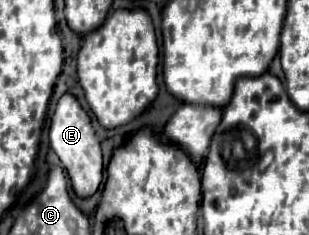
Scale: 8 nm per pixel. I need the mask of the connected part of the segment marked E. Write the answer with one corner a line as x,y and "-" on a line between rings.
64,94
58,100
58,106
52,114
52,124
50,124
50,146
60,158
62,166
66,168
72,188
76,196
80,198
90,198
102,184
102,170
104,170
104,158
102,158
102,148
100,140
96,138
96,132
92,128
90,116
82,110
78,100
72,94

